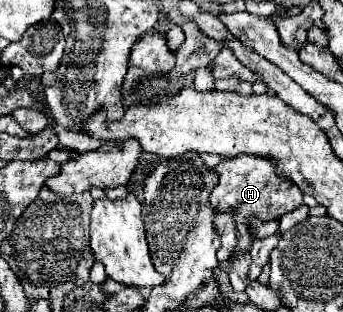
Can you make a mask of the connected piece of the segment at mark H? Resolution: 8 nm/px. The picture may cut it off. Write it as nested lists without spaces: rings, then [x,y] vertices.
[[[237,155],[235,159],[229,159],[225,163],[217,165],[219,173],[219,183],[217,183],[217,195],[211,195],[211,205],[217,207],[219,211],[235,209],[237,211],[237,259],[233,261],[233,267],[229,271],[229,279],[235,291],[245,291],[247,279],[249,279],[249,227],[247,227],[247,217],[257,215],[259,219],[273,219],[283,213],[289,213],[297,209],[303,203],[303,193],[295,187],[295,183],[287,183],[287,179],[279,179],[275,175],[275,163],[271,159],[259,159],[259,155]]]

